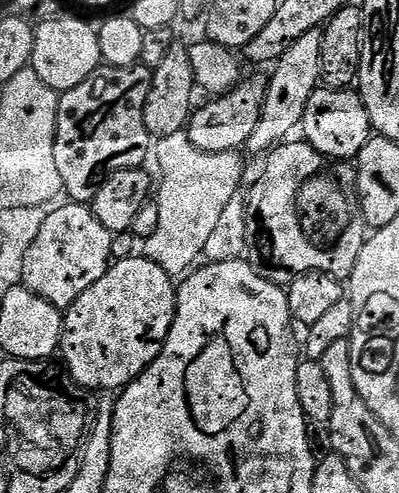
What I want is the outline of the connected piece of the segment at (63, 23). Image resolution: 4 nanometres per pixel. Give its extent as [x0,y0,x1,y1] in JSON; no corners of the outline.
[30,17,101,94]

